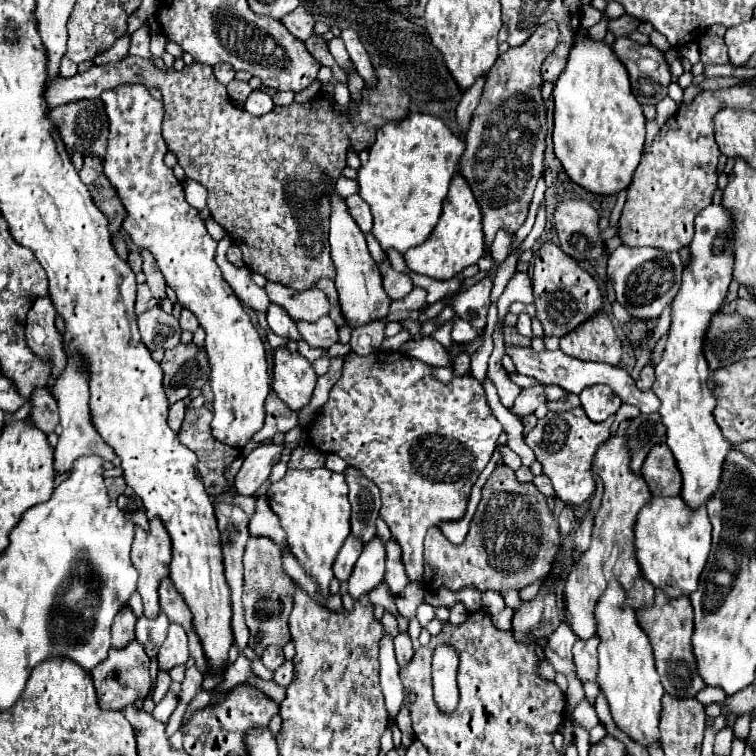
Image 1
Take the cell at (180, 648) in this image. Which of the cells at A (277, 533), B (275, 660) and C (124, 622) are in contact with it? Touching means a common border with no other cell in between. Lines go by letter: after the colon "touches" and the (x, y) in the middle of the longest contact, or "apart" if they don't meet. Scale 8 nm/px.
A: apart
B: apart
C: apart

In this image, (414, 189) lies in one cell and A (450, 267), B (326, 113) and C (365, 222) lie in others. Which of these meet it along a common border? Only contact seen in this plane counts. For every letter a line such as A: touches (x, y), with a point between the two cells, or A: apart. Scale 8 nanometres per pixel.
A: touches (439, 216)
B: touches (385, 124)
C: touches (368, 209)

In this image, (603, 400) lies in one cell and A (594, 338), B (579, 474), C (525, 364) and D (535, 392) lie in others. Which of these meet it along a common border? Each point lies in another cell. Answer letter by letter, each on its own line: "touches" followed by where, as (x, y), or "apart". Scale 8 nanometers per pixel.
A: apart
B: touches (591, 419)
C: touches (607, 386)
D: apart

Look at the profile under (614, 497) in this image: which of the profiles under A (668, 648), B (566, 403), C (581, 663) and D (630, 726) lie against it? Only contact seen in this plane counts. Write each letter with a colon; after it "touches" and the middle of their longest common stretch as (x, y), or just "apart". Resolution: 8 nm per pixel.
A: touches (652, 604)
B: apart
C: touches (586, 638)
D: touches (595, 607)

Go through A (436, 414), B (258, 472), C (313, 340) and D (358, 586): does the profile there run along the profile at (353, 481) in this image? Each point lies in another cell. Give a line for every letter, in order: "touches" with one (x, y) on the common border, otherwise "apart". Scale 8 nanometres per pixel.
A: touches (371, 482)
B: apart
C: apart
D: touches (369, 542)

